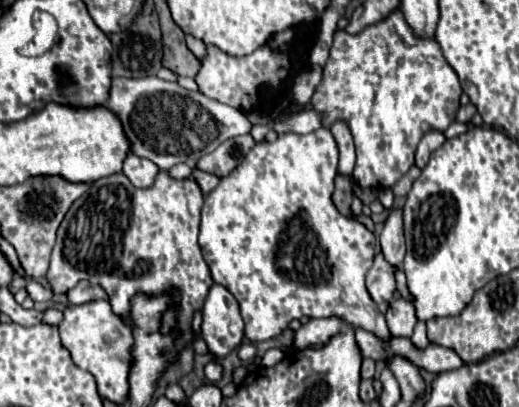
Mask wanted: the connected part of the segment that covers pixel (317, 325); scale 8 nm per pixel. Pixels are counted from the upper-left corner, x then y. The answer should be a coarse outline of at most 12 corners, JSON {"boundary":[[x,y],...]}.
{"boundary":[[338,316],[312,318],[296,330],[294,348],[322,346],[344,328]]}

